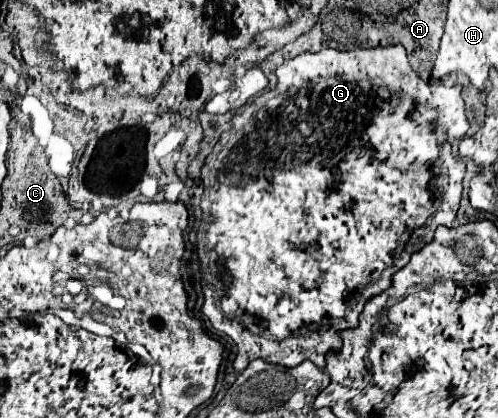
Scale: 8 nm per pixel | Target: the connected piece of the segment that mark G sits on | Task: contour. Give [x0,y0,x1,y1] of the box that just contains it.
[198,45,470,373]

